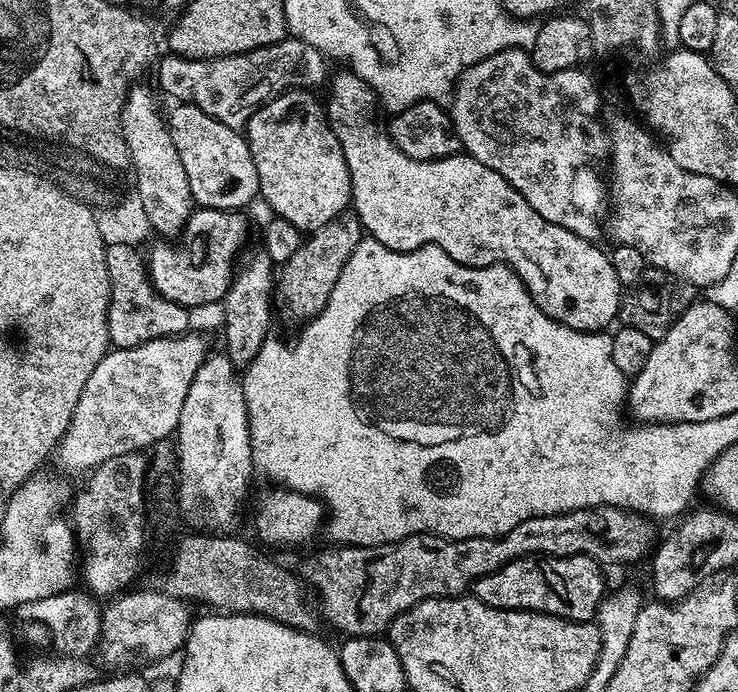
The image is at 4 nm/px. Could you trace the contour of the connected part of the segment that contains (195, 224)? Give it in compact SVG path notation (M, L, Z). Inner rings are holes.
M197 207L175 242L160 242L164 244L156 244L146 252L148 277L156 291L189 310L203 304L219 305L232 285L238 257L245 251L248 220L244 215L240 210Z

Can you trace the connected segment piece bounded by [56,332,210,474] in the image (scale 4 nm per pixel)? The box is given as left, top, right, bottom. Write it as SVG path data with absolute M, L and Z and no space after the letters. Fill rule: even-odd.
M194 332L183 336L169 336L152 339L138 347L114 348L103 356L94 368L90 379L83 387L82 395L75 407L71 424L57 445L56 459L68 472L93 471L110 458L124 453L143 451L153 447L160 439L171 437L180 421L182 405L189 394L190 385L198 372L198 366L208 358L207 340Z

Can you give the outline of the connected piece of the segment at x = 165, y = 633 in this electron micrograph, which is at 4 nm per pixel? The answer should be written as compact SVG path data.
M128 590L119 598L113 599L109 608L103 609L103 624L98 643L98 653L108 664L120 664L131 652L145 652L148 656L168 656L171 652L179 653L188 639L188 630L194 623L194 615L185 601L168 595L167 592L132 592Z

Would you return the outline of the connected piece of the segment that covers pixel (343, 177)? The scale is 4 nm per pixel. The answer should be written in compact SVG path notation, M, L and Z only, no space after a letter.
M289 90L283 92L281 96L275 96L264 107L259 108L257 112L248 119L248 127L246 129L246 139L250 146L250 154L254 158L254 166L258 170L258 182L260 183L259 195L264 196L264 200L268 204L272 204L272 212L278 214L282 218L286 218L290 222L294 222L294 226L298 226L302 230L311 230L314 228L321 228L326 226L328 220L333 220L338 212L345 211L346 198L351 197L352 183L350 182L350 174L344 166L344 155L342 150L336 143L336 135L328 121L328 113L320 104L315 100L313 93L308 90Z

